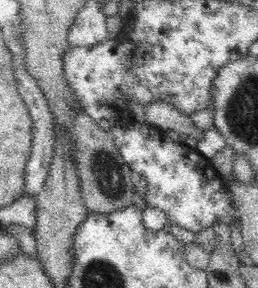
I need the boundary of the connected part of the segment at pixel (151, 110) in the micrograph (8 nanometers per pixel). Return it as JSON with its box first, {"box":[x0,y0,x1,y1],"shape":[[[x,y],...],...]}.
{"box":[144,102,205,141],"shape":[[[149,102],[144,106],[146,121],[163,130],[173,130],[177,134],[185,134],[199,141],[205,130],[192,123],[188,114],[185,114],[165,102]]]}

